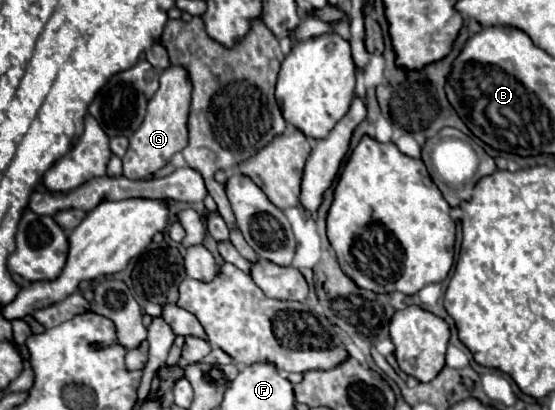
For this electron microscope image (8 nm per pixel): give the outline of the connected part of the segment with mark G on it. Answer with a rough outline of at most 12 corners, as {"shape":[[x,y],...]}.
{"shape":[[168,66],[122,158],[150,178],[186,148],[192,82]]}

